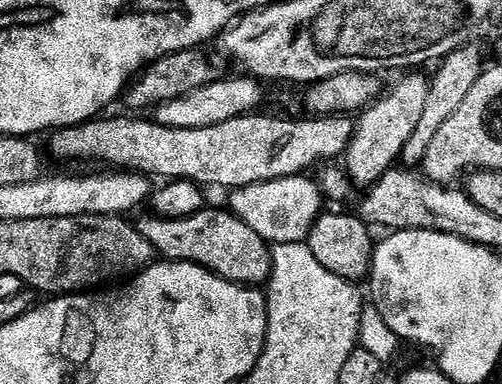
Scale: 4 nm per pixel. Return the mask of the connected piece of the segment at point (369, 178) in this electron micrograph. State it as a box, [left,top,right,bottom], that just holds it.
[343,73,430,189]

